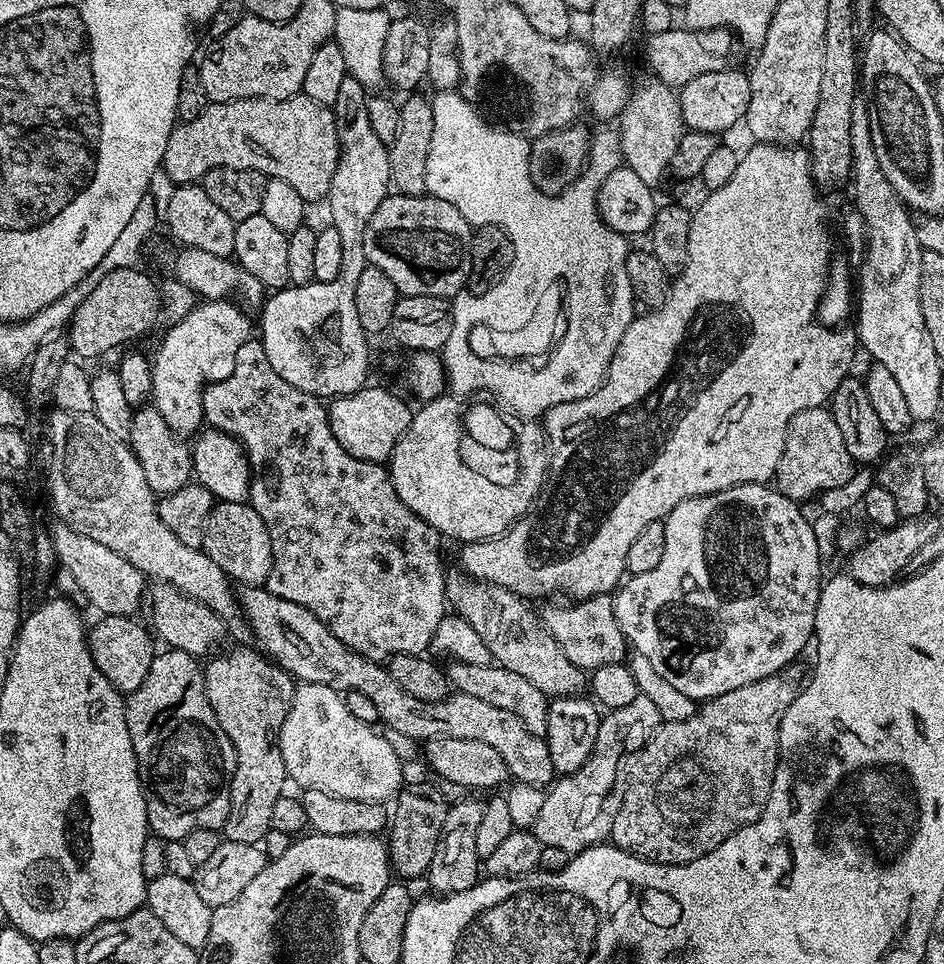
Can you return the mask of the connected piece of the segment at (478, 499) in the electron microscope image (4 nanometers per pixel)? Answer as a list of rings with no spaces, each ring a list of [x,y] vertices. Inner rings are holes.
[[[441,394],[434,400],[427,401],[420,409],[417,407],[412,414],[412,421],[410,426],[406,430],[406,434],[402,434],[402,438],[394,446],[392,451],[391,460],[387,461],[386,467],[388,474],[392,478],[392,485],[394,490],[398,494],[398,498],[402,498],[402,502],[407,508],[410,509],[418,518],[422,518],[430,526],[434,526],[434,530],[439,532],[441,537],[447,538],[448,536],[452,540],[460,540],[464,544],[469,544],[475,540],[492,540],[496,536],[502,535],[502,533],[508,531],[512,527],[513,522],[520,516],[523,516],[532,506],[532,501],[536,499],[538,495],[537,481],[528,480],[526,464],[518,464],[518,448],[512,450],[510,454],[504,454],[504,456],[498,456],[498,452],[494,450],[484,450],[482,446],[478,446],[478,440],[466,432],[466,428],[460,424],[458,420],[458,402],[461,397],[456,394]]]

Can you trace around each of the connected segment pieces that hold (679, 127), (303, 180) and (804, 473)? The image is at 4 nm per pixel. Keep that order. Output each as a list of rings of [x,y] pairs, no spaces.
[[[647,78],[640,85],[633,87],[628,93],[628,101],[624,103],[618,117],[618,135],[620,138],[620,155],[623,163],[642,182],[653,186],[671,169],[674,150],[685,134],[684,119],[680,109],[679,95],[661,80]]]
[[[297,94],[286,98],[285,100],[231,100],[225,104],[209,103],[208,107],[202,110],[202,114],[198,114],[198,118],[186,120],[177,123],[172,129],[170,138],[166,142],[166,150],[164,151],[164,163],[162,172],[168,176],[173,185],[195,184],[203,181],[204,175],[215,168],[253,168],[259,172],[263,172],[265,176],[274,180],[285,180],[290,182],[290,186],[294,186],[294,190],[298,190],[298,194],[302,194],[302,198],[306,202],[312,200],[323,201],[328,195],[330,186],[334,182],[334,170],[338,170],[338,162],[340,161],[340,143],[338,142],[338,130],[336,129],[336,113],[327,104],[319,104],[314,102],[314,98],[303,94]]]
[[[827,407],[807,408],[794,414],[774,474],[774,482],[783,497],[797,502],[819,497],[821,492],[850,482],[853,471],[854,461],[846,450],[846,442],[842,442],[842,430],[838,430],[838,422],[834,422]]]

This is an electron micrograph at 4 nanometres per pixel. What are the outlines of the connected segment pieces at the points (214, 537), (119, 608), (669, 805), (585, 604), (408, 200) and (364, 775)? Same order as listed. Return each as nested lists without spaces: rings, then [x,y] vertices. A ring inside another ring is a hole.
[[[220,502],[213,507],[204,524],[202,550],[218,562],[229,580],[240,586],[263,585],[272,569],[272,543],[268,527],[248,502]]]
[[[56,522],[50,529],[50,535],[59,567],[74,574],[74,582],[78,582],[82,596],[97,608],[97,613],[105,616],[132,616],[139,604],[141,607],[146,596],[146,578],[135,566],[126,562],[122,554],[114,554],[110,546],[102,546],[102,542],[94,542],[94,538],[78,534],[78,530],[63,522]]]
[[[777,674],[768,676],[765,680],[750,682],[746,686],[738,686],[738,690],[730,690],[713,700],[705,700],[699,705],[700,708],[693,716],[688,716],[685,720],[672,720],[661,723],[656,729],[656,733],[644,743],[643,748],[636,753],[631,761],[630,767],[626,772],[626,787],[624,797],[620,803],[618,814],[614,818],[614,826],[610,837],[611,843],[617,848],[634,853],[635,856],[641,856],[644,860],[653,860],[659,864],[688,864],[694,858],[702,858],[714,846],[718,846],[730,834],[734,834],[739,828],[745,828],[748,824],[753,824],[755,820],[764,812],[764,807],[768,801],[768,795],[772,789],[772,779],[776,773],[776,761],[780,755],[780,743],[778,742],[778,730],[782,722],[782,714],[794,702],[798,691],[798,683],[789,674]]]
[[[611,595],[591,596],[588,600],[579,602],[564,602],[568,604],[552,604],[556,602],[548,602],[542,608],[542,619],[546,630],[550,630],[550,634],[554,638],[554,642],[558,642],[558,646],[562,648],[562,654],[566,654],[566,658],[570,658],[570,662],[574,662],[574,666],[591,670],[602,666],[603,664],[621,664],[625,663],[624,655],[630,652],[628,639],[624,637],[623,630],[618,626],[616,621],[616,610],[614,600]]]
[[[390,194],[374,210],[370,226],[366,226],[366,258],[371,267],[382,270],[390,282],[394,282],[400,296],[442,296],[451,298],[465,291],[471,277],[471,238],[473,227],[450,202],[444,202],[429,194],[402,196]]]
[[[303,682],[296,684],[286,722],[282,722],[278,730],[278,739],[287,779],[291,783],[293,780],[294,783],[301,784],[301,789],[326,790],[330,794],[351,800],[388,802],[399,793],[405,783],[405,765],[394,754],[393,747],[386,742],[382,732],[366,722],[358,722],[358,718],[350,714],[343,695],[330,686]]]

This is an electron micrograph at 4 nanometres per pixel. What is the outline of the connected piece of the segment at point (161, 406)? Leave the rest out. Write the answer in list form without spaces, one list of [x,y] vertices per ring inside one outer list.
[[[228,298],[203,301],[183,319],[175,321],[165,334],[158,352],[152,356],[150,396],[153,407],[173,432],[187,436],[201,429],[205,421],[205,387],[225,381],[234,372],[238,352],[251,339],[250,320],[245,313],[245,309]]]

